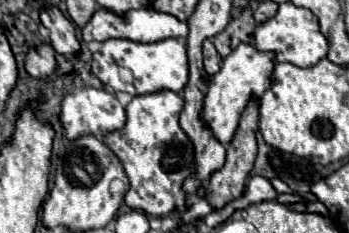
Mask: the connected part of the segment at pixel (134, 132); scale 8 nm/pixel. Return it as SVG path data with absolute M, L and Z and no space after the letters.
M159 90L143 96L133 96L127 104L127 122L121 130L113 130L103 136L103 142L119 156L123 162L125 174L129 176L131 188L125 194L127 206L133 210L143 210L145 214L153 216L169 216L177 208L185 208L187 194L181 190L181 182L193 172L193 148L191 140L187 140L185 132L179 128L179 112L183 108L183 98L171 90Z

